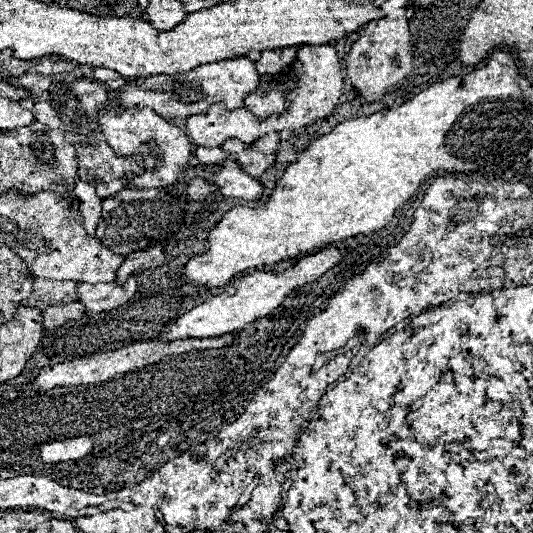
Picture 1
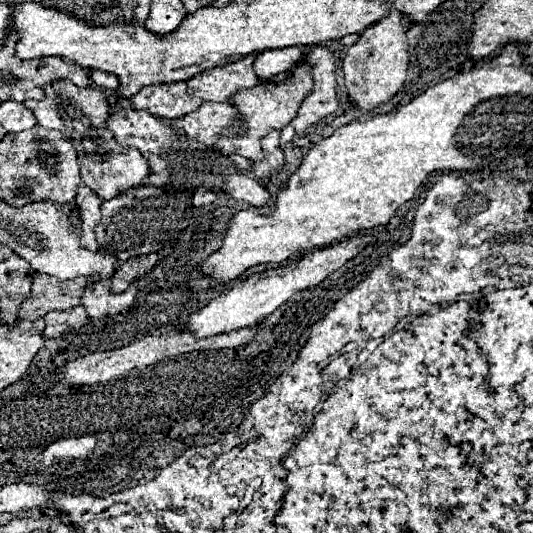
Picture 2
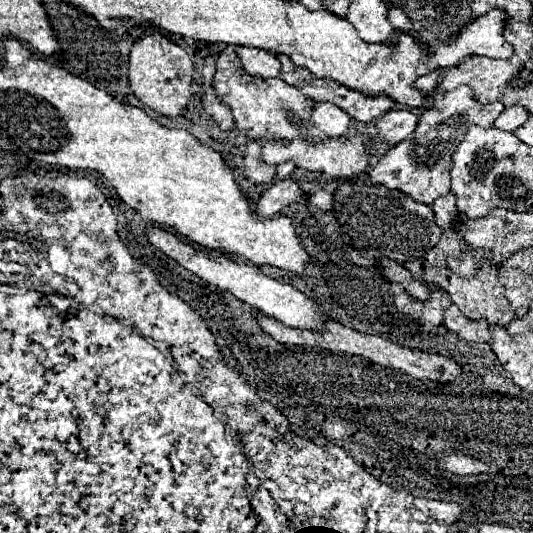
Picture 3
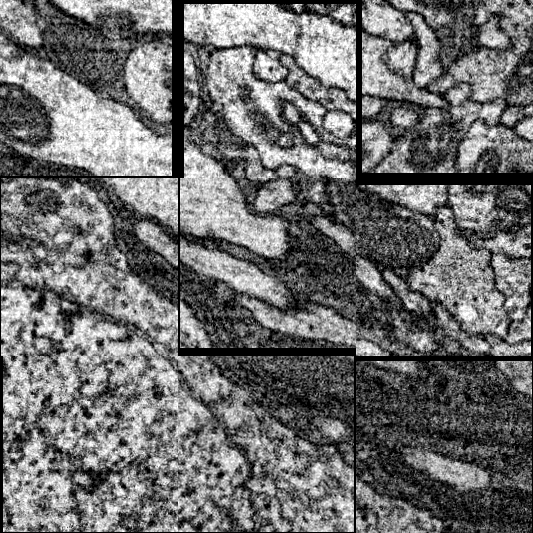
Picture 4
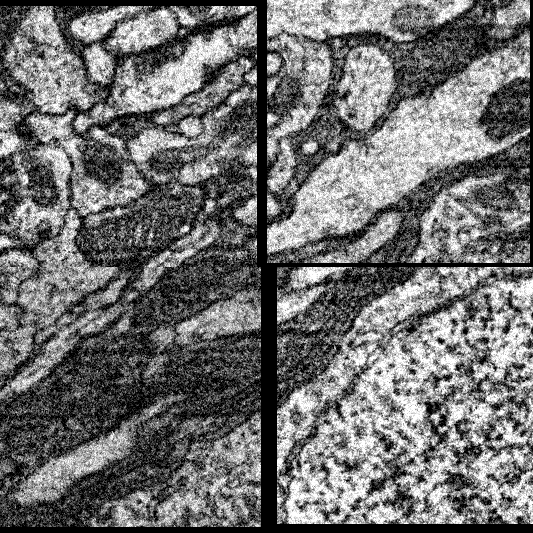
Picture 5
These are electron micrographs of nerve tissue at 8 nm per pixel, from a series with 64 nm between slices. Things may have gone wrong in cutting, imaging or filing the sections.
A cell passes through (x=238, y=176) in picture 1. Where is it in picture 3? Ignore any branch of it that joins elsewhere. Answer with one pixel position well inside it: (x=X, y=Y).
(x=280, y=194)

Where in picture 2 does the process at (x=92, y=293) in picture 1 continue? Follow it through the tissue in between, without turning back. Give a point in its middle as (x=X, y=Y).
(x=97, y=302)

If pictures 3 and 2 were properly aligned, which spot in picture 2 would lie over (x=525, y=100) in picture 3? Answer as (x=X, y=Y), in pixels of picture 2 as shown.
(x=7, y=100)

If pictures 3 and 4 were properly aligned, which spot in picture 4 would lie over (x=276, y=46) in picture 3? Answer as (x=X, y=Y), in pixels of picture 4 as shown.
(x=282, y=49)

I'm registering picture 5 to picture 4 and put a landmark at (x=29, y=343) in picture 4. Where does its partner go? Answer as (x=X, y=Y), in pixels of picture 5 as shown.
(x=513, y=333)

